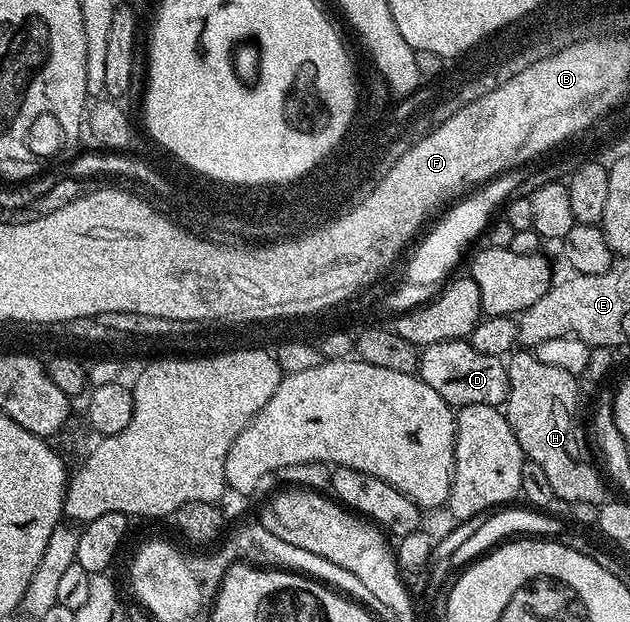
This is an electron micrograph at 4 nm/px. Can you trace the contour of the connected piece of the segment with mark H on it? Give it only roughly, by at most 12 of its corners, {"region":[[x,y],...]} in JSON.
{"region":[[515,353],[504,413],[555,499],[601,506],[579,379]]}

